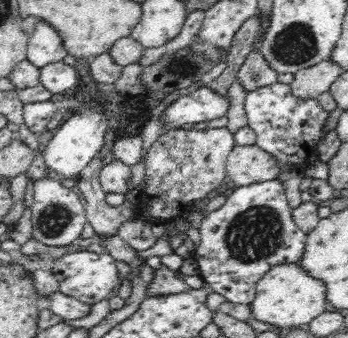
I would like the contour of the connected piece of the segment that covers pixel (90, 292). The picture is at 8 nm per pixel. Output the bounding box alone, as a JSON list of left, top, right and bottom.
[52,251,119,305]

